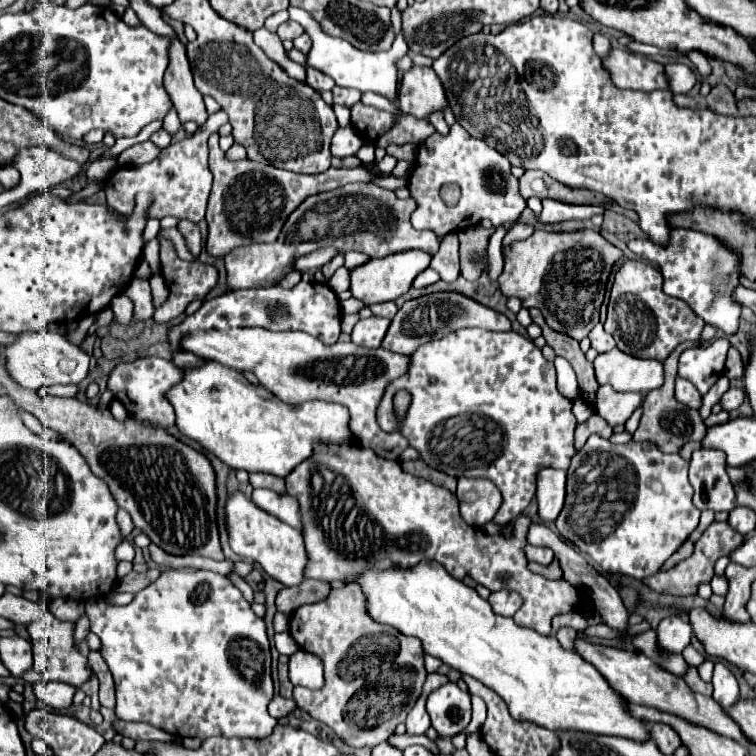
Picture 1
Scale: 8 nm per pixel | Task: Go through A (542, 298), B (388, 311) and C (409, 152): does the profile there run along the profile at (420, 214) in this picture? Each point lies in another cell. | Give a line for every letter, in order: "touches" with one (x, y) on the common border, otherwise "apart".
A: touches (503, 264)
B: apart
C: touches (416, 155)

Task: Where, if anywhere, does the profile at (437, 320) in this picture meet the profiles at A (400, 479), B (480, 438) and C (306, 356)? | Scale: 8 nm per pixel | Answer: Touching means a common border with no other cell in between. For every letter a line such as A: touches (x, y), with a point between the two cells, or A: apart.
A: apart
B: touches (455, 331)
C: touches (395, 351)

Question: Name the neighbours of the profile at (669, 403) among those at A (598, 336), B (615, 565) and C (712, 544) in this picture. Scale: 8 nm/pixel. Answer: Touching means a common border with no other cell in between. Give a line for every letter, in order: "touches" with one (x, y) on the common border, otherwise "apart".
A: apart
B: touches (655, 444)
C: apart

